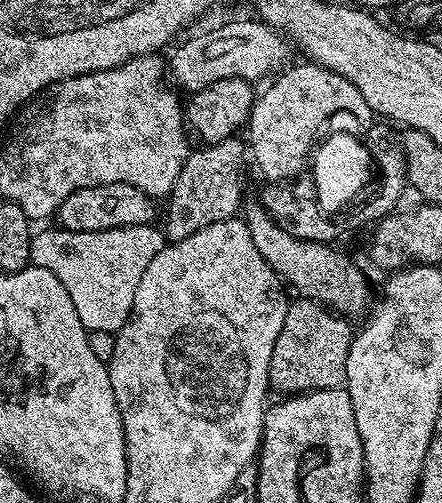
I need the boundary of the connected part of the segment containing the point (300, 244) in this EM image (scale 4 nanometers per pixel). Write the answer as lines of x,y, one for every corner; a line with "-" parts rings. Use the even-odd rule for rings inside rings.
257,198
244,201
243,219
245,225
251,230
251,238
255,238
255,250
263,254
267,266
271,266
271,270
275,270
292,291
293,288
297,291
298,297
312,297
317,303
333,309
334,312
346,318
357,316
361,311
364,313
370,307
369,284
365,281
364,274
343,253
337,252
333,256
335,248
332,243
303,241
293,237
270,218
267,210
261,205
260,199
-
328,280
333,288
325,289
325,283

